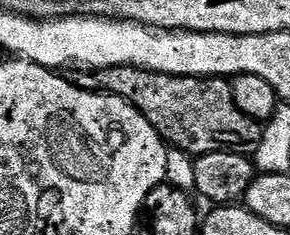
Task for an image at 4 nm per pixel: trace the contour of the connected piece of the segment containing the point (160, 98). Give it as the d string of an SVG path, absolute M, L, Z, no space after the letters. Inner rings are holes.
M115 66L91 72L80 72L75 75L75 84L83 90L94 90L101 94L113 94L115 98L126 100L140 114L146 116L149 124L158 131L169 147L185 150L187 154L199 156L225 150L253 156L263 142L264 127L246 116L234 104L232 89L223 78L187 78L150 72L133 66Z

